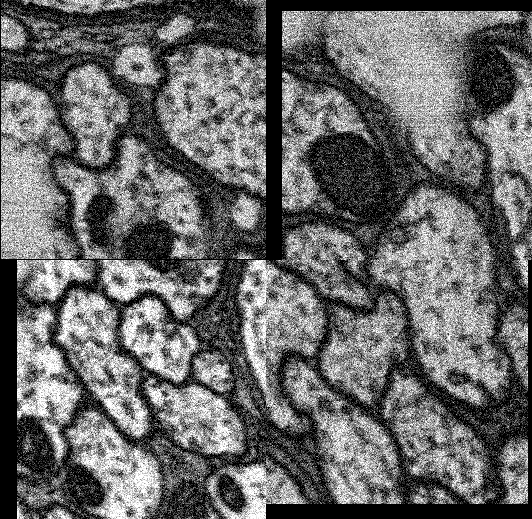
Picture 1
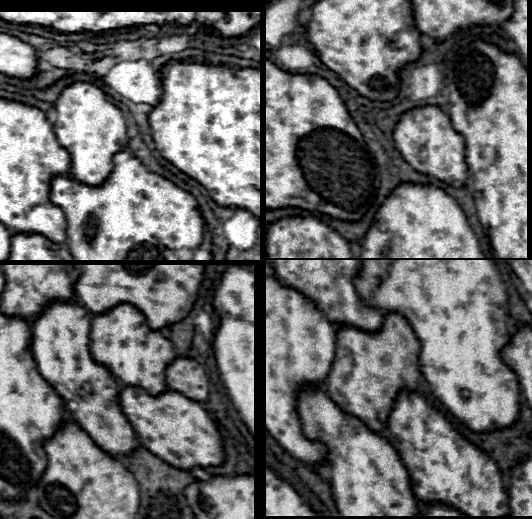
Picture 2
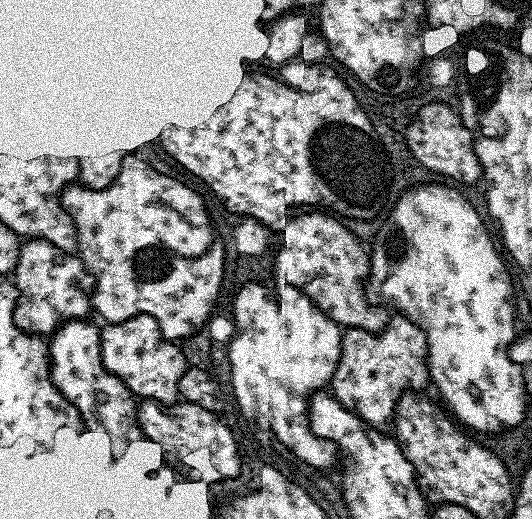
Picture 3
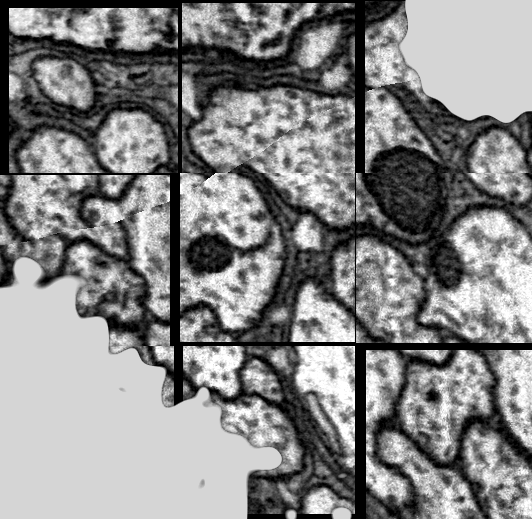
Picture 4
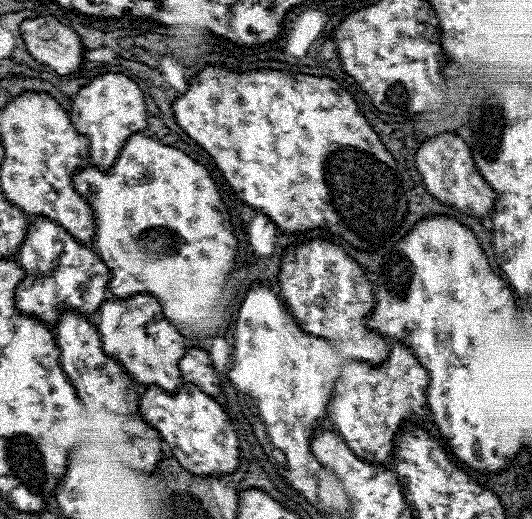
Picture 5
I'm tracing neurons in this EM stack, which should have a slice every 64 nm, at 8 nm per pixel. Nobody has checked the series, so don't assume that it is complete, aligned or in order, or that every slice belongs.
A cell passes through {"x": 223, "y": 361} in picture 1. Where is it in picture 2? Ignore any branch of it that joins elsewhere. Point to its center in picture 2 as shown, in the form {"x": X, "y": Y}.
{"x": 183, "y": 375}

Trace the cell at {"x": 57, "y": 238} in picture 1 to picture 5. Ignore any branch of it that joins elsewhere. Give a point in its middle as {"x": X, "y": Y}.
{"x": 61, "y": 275}

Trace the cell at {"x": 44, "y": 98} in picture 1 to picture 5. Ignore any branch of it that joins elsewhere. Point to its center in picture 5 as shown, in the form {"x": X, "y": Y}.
{"x": 43, "y": 150}

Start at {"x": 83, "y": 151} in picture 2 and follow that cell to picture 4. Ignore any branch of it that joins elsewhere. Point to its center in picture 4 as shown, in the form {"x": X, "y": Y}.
{"x": 131, "y": 145}

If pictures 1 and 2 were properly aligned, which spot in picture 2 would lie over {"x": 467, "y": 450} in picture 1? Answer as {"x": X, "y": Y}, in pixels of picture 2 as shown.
{"x": 471, "y": 461}

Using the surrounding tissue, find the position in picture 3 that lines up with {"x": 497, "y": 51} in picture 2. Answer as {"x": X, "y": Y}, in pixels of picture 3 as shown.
{"x": 504, "y": 40}

